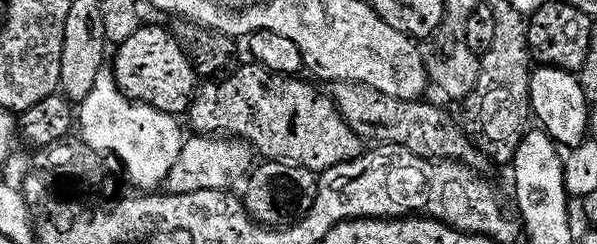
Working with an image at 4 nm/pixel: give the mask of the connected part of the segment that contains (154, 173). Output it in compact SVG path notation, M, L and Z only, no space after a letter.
M102 68L98 71L98 75L94 79L94 87L90 87L90 95L86 95L86 99L79 102L78 105L79 140L86 142L95 149L107 151L113 158L116 156L124 164L124 169L128 172L129 179L140 188L137 189L140 191L152 191L159 186L156 185L159 181L160 184L167 182L170 167L174 167L174 159L178 159L178 151L182 140L180 125L176 121L179 120L173 114L158 111L141 101L131 101L117 87L116 81L107 68Z

